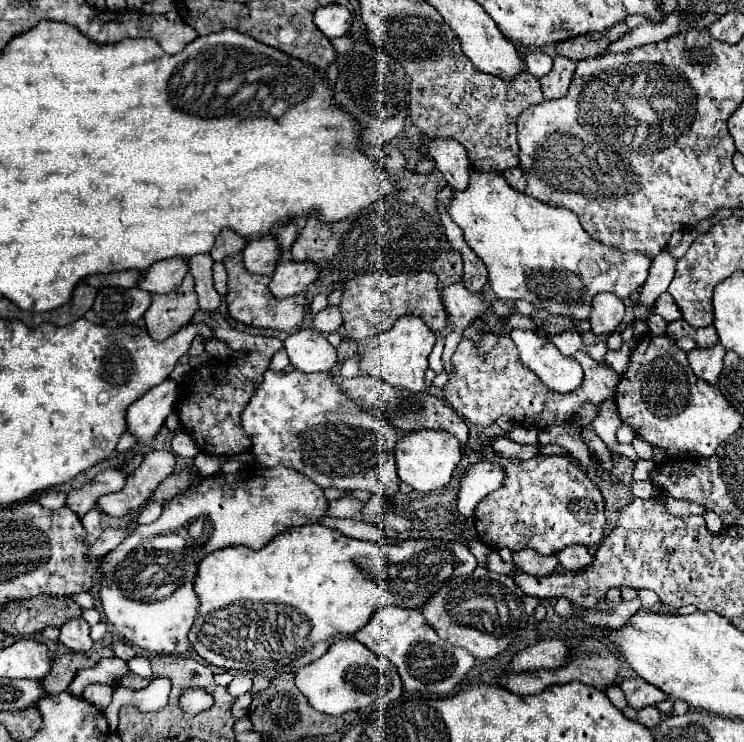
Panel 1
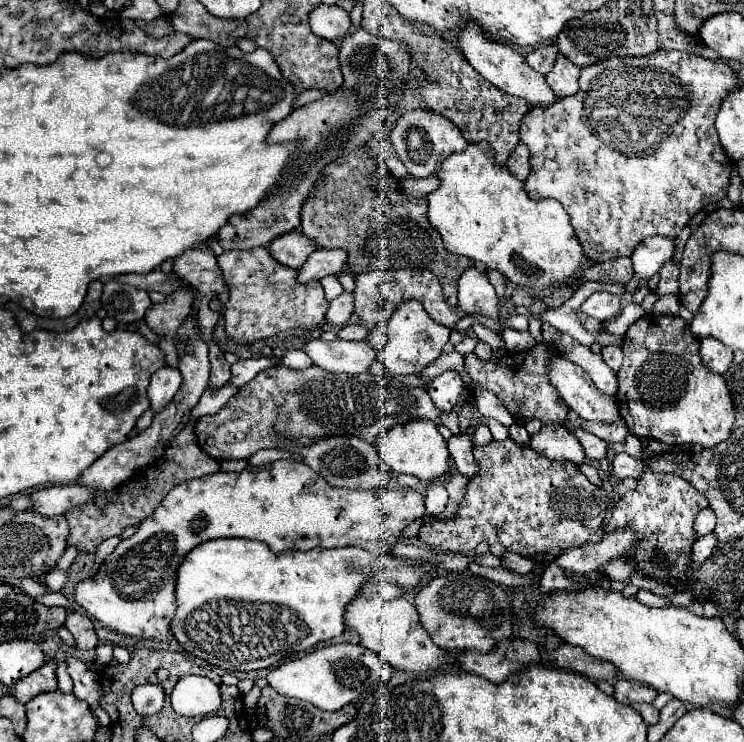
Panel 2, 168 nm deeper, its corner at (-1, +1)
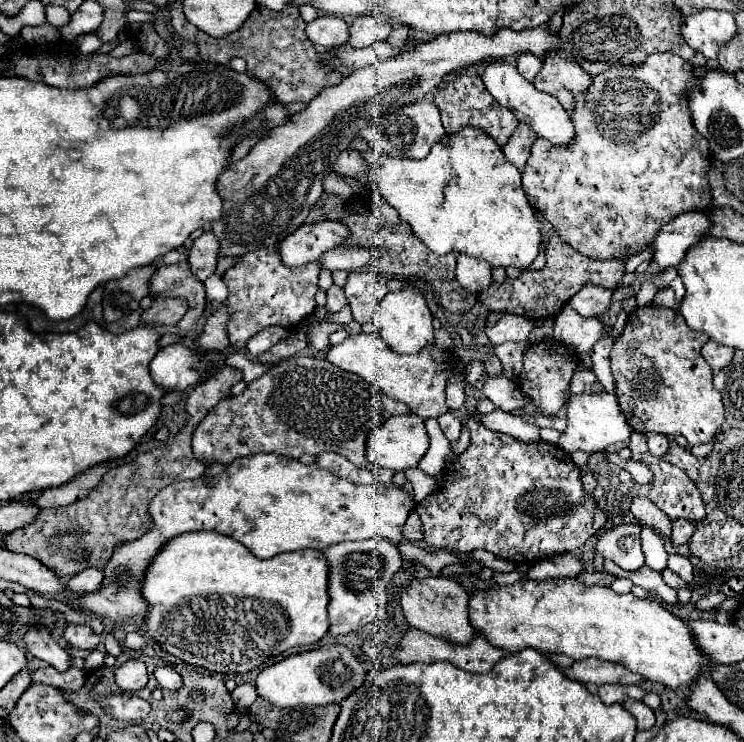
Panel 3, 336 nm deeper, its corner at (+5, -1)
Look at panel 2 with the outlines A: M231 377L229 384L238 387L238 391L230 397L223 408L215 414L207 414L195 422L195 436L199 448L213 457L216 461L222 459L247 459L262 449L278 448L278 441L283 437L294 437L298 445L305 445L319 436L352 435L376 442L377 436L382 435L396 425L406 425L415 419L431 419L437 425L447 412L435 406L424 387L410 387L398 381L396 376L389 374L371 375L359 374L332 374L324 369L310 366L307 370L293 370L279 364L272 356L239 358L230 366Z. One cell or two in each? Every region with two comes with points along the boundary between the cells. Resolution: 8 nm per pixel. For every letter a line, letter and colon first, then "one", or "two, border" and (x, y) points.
A: two, border (279, 364), (261, 370), (238, 388)

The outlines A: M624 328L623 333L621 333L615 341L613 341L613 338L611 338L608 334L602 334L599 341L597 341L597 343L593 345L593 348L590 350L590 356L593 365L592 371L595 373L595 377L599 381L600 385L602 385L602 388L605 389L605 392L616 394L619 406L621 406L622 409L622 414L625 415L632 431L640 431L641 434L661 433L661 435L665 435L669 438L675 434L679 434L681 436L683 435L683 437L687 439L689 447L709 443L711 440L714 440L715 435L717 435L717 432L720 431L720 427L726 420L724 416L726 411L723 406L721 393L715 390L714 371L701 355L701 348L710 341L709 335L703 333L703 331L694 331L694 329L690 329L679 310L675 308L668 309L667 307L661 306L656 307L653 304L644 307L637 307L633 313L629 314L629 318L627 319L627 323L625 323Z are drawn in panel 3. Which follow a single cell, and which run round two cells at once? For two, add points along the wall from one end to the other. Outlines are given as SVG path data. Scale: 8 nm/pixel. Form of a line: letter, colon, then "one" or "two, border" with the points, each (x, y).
A: two, border (614, 341), (609, 353), (609, 368), (614, 379), (616, 393)

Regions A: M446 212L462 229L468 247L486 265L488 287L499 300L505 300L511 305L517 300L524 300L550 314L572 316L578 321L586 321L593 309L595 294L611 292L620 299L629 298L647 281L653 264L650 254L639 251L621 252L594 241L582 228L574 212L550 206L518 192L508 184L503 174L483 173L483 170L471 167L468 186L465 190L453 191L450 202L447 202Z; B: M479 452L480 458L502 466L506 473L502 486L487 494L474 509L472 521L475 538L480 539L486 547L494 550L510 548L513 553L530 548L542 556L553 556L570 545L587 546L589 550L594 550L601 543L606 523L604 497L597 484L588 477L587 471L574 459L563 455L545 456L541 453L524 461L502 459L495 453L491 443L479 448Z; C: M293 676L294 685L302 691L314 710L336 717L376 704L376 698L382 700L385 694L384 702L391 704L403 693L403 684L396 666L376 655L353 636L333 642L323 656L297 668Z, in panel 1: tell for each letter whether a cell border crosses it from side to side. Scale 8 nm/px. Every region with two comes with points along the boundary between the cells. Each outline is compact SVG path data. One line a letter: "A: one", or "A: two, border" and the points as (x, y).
A: one
B: one
C: one

